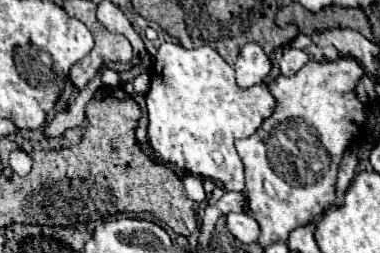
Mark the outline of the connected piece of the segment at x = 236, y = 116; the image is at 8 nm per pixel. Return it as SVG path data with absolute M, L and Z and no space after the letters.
M166 42L160 46L154 58L152 84L146 94L148 108L148 136L150 146L162 162L172 162L182 170L188 170L196 176L210 178L216 182L216 190L210 196L210 204L218 202L224 192L242 192L244 190L244 164L234 148L236 138L246 138L254 134L260 124L274 112L276 100L272 98L268 84L258 84L248 90L242 90L234 82L234 68L224 62L224 58L210 46L186 50L177 42Z

